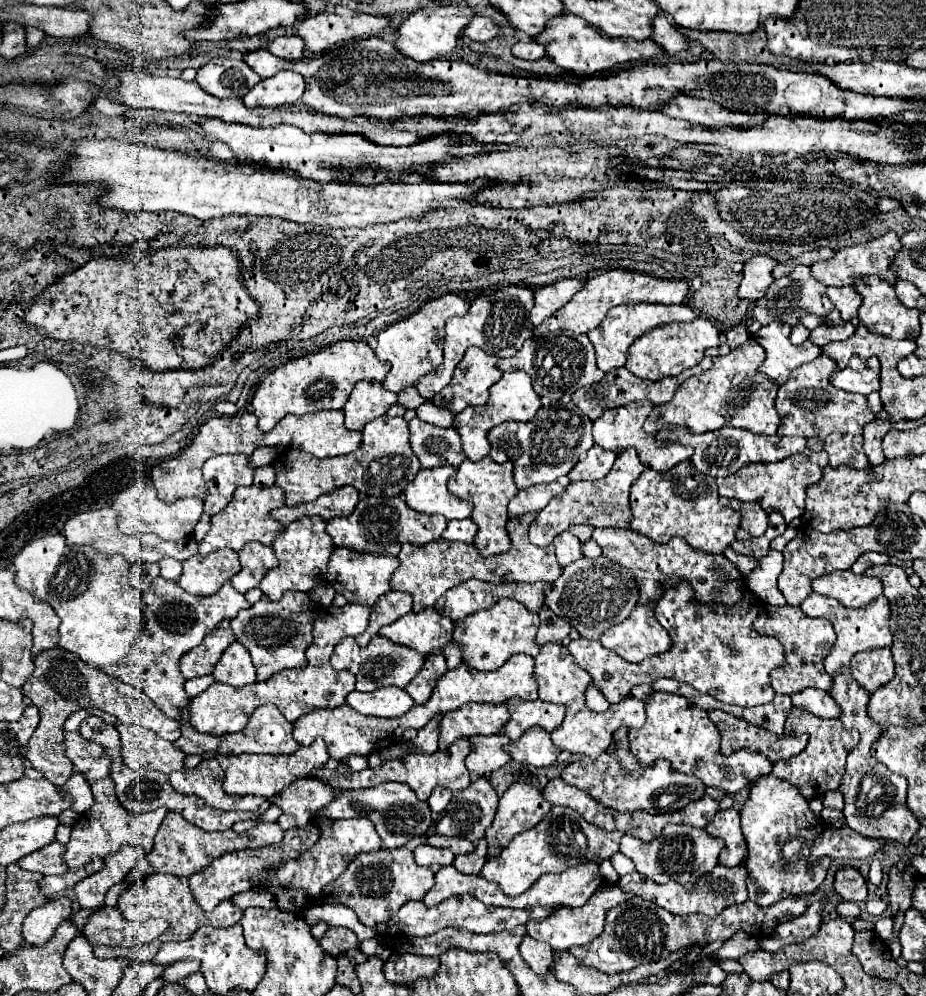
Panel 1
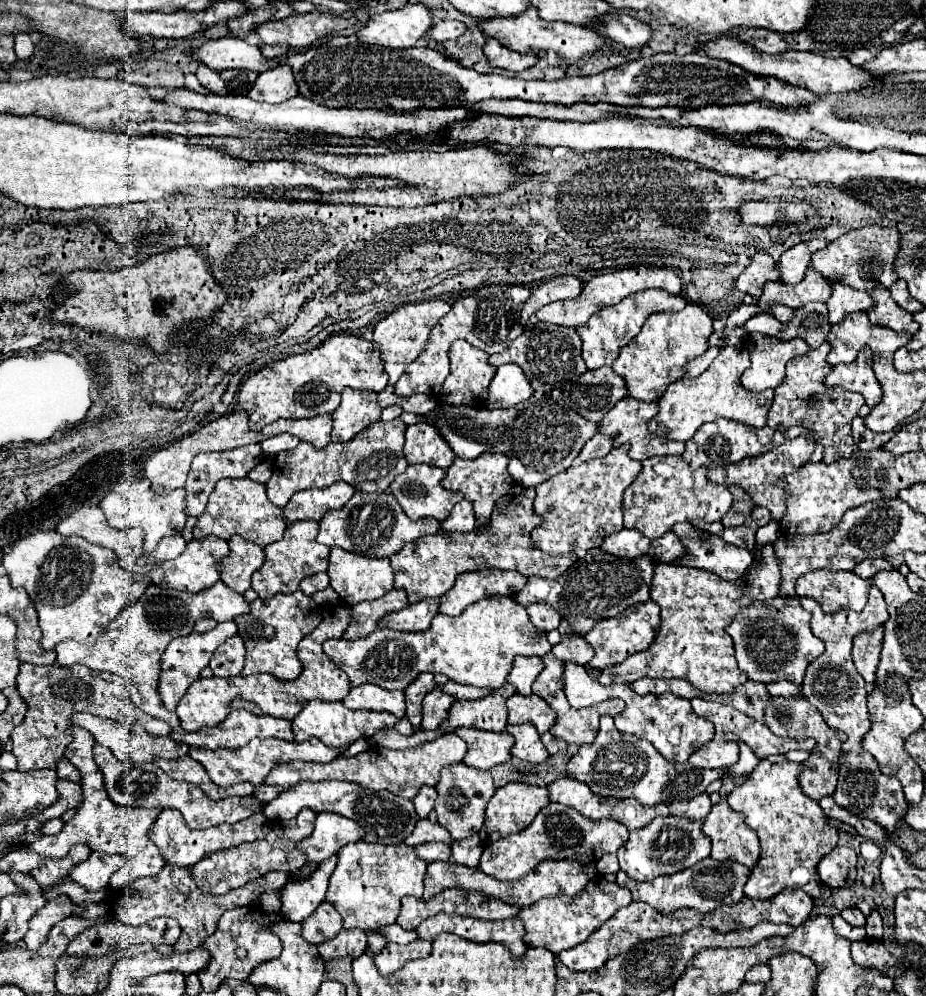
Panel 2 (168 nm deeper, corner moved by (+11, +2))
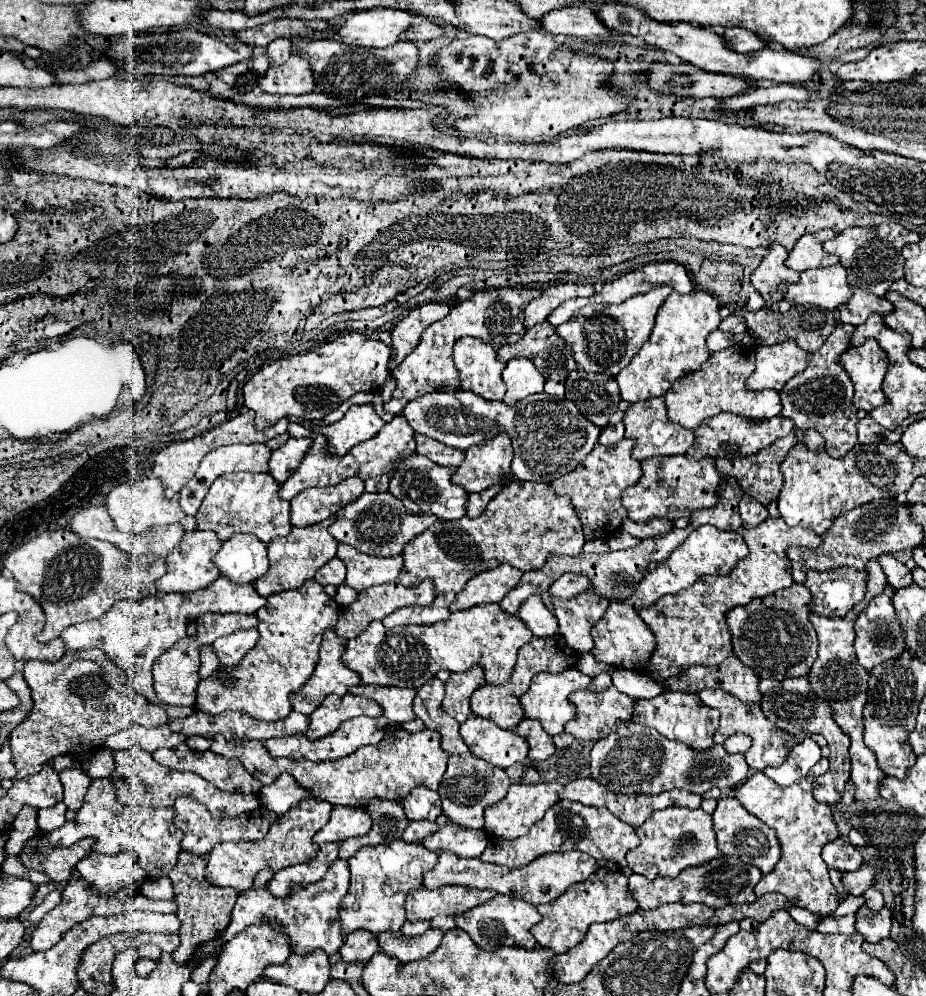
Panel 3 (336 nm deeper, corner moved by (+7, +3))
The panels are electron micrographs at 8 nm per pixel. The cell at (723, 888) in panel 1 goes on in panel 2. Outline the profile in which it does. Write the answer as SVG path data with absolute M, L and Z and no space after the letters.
M707 857L685 871L679 871L675 875L655 877L653 881L645 881L645 883L639 883L639 881L631 879L627 873L619 871L617 883L631 891L633 901L649 903L659 913L671 913L681 907L691 907L701 913L709 913L721 905L739 903L745 897L743 887L745 887L745 881L749 879L749 873L751 873L749 867L745 867L737 861L713 861L713 857Z

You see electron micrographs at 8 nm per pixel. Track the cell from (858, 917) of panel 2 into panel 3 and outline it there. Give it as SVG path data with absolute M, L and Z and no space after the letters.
M861 906L855 914L855 928L867 942L879 942L889 936L891 930L891 912L883 910L879 914L871 912L867 906Z

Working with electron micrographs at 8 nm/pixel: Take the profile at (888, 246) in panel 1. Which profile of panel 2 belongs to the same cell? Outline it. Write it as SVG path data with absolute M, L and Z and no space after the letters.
M869 225L863 229L851 229L839 239L831 241L825 249L813 253L811 267L823 273L831 283L843 283L853 289L875 289L875 285L891 287L897 281L893 261L899 253L899 231L895 227Z

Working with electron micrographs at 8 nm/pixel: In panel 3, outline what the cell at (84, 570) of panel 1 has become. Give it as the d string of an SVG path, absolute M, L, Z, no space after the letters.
M63 528L53 532L43 532L37 538L17 546L5 560L5 568L15 576L19 590L31 594L43 608L47 616L45 628L37 634L39 642L55 640L67 626L101 618L115 602L135 600L153 596L157 592L155 580L165 574L163 558L145 558L151 568L147 572L139 570L125 554L109 542L91 540L77 536L75 532Z

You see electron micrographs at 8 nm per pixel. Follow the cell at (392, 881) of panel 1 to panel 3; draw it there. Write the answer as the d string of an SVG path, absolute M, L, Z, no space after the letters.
M395 840L387 846L365 846L349 858L351 884L341 900L339 916L343 934L355 930L369 930L373 934L397 932L405 924L405 896L409 890L419 890L423 886L423 874L437 864L437 852L429 852L423 844L409 844L405 840Z

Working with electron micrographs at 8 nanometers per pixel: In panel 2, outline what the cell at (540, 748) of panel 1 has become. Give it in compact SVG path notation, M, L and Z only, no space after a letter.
M523 723L523 725L507 725L507 733L511 733L515 737L515 745L513 745L513 757L519 757L523 761L529 763L543 763L549 753L541 743L541 737L537 733L537 729L533 729L533 725Z

